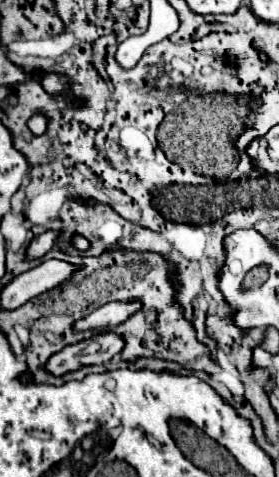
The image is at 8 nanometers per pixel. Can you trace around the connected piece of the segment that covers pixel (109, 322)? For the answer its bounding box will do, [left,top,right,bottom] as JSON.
[71,302,141,332]

